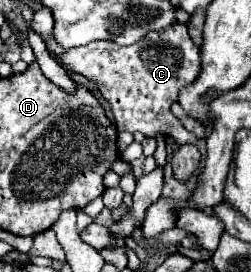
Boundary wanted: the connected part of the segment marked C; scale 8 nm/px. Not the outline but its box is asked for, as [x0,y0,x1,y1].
[58,23,202,143]

